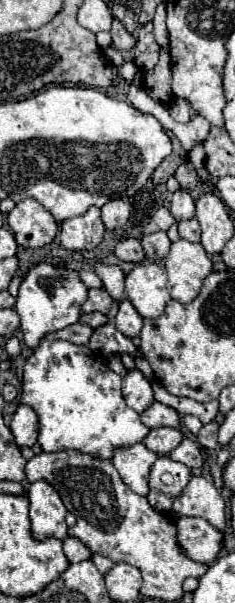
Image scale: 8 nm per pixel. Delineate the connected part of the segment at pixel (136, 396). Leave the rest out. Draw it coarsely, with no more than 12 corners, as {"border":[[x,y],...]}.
{"border":[[139,369],[123,377],[123,397],[143,413],[155,401],[149,381]]}

